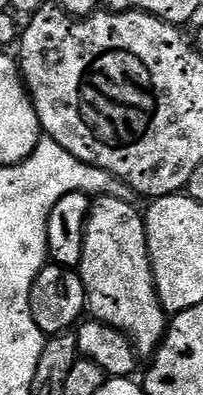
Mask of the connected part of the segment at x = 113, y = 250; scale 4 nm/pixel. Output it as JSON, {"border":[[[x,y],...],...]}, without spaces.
{"border":[[[107,196],[97,197],[95,201],[93,201],[92,211],[88,213],[88,223],[86,224],[86,232],[84,233],[84,247],[82,248],[82,260],[78,267],[78,273],[84,285],[86,296],[88,297],[87,313],[91,315],[95,321],[105,322],[122,331],[134,344],[137,355],[139,355],[141,359],[148,360],[155,355],[156,349],[160,347],[161,342],[164,341],[168,332],[170,318],[160,302],[160,297],[156,291],[156,281],[154,280],[152,261],[150,260],[150,252],[148,251],[148,237],[146,236],[146,228],[144,227],[144,214],[141,213],[141,211],[136,211],[135,208],[131,206],[132,204],[131,201],[123,198],[109,198]]]}

